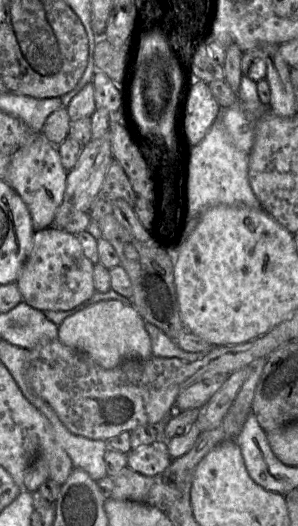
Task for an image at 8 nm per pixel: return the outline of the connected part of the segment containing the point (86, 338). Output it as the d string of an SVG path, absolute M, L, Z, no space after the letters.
M117 300L99 301L65 318L58 325L58 340L65 346L84 353L105 369L114 368L128 359L153 356L145 321L133 306Z

